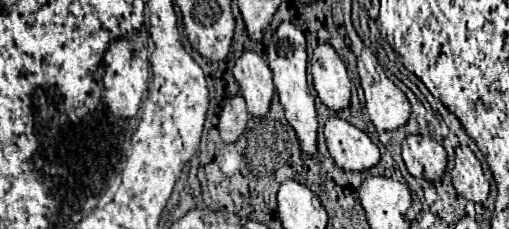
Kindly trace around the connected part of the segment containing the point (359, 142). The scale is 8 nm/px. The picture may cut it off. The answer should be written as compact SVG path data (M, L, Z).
M332 116L324 126L330 156L344 170L368 170L378 164L378 146L350 122Z

